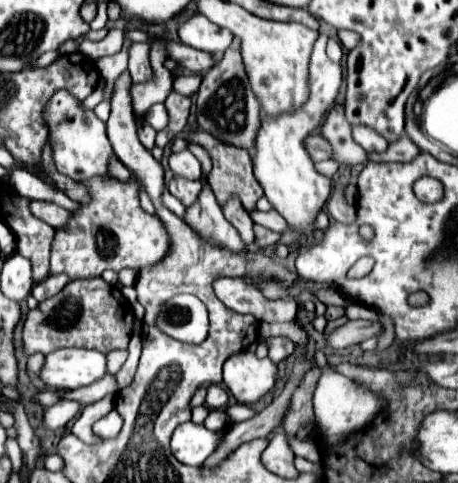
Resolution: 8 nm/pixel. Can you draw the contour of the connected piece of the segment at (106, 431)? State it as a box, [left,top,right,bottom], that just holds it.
[92,409,122,437]

